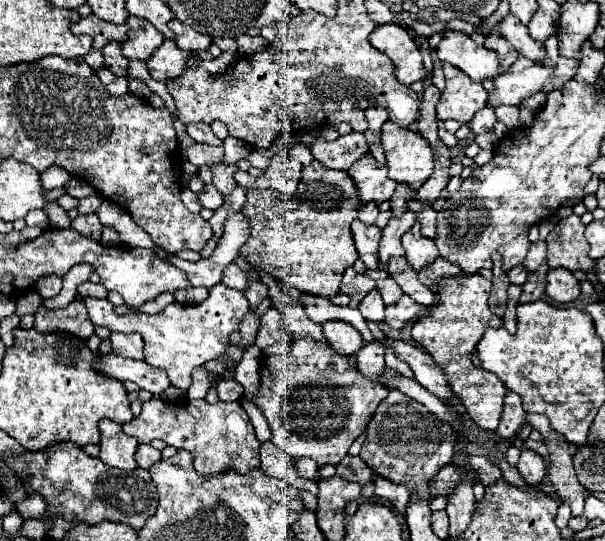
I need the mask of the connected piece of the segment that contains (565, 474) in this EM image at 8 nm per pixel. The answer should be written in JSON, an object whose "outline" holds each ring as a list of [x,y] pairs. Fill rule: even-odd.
{"outline":[[[529,415],[527,423],[531,423],[531,427],[543,435],[543,441],[549,449],[549,481],[551,481],[555,493],[561,497],[563,503],[567,503],[571,507],[571,513],[575,517],[581,515],[583,501],[585,501],[585,489],[577,481],[569,443],[555,429],[551,429],[547,417]]]}

